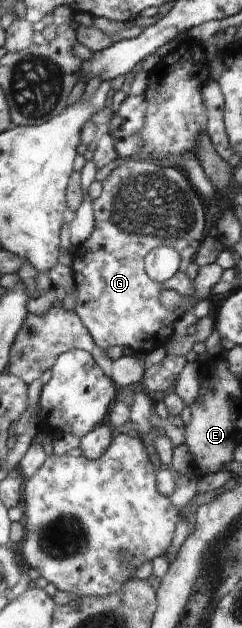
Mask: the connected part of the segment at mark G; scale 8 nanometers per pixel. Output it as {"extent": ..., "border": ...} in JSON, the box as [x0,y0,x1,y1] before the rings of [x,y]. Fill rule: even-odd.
{"extent":[72,159,204,353],"border":[[[124,159],[124,164],[114,168],[110,175],[101,182],[102,194],[92,199],[92,210],[95,216],[95,228],[92,235],[75,252],[72,274],[75,292],[78,295],[74,311],[82,320],[84,327],[96,346],[107,350],[111,346],[126,347],[136,353],[149,353],[168,342],[174,332],[174,322],[178,316],[192,311],[198,302],[194,282],[186,276],[188,265],[192,263],[194,254],[200,248],[200,240],[204,234],[204,204],[198,198],[196,190],[178,168],[167,164],[148,160]],[[158,246],[170,246],[180,254],[181,264],[177,275],[168,281],[150,280],[144,270],[146,254]],[[164,290],[176,290],[184,304],[178,310],[168,310],[160,304],[160,294]]]}

